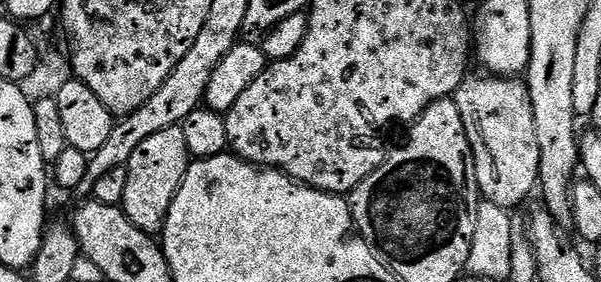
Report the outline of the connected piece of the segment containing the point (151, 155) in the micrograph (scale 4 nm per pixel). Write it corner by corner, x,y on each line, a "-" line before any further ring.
180,125
167,127
167,131
159,131
143,139
139,147
131,155
127,171
127,188
123,190
120,208
125,210
127,219
139,227
139,231
150,235
157,235
165,228
165,220
171,211
171,203
183,183
191,164
187,151
187,142
183,140

